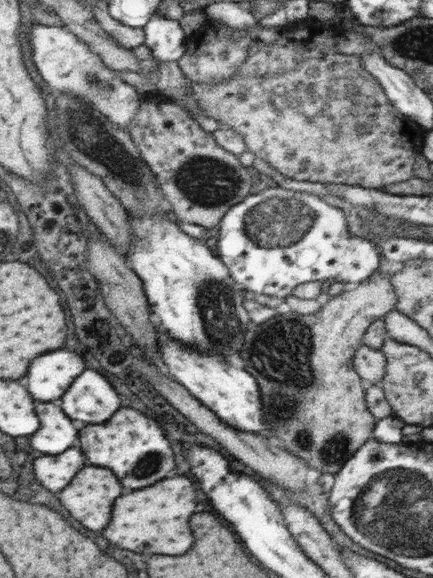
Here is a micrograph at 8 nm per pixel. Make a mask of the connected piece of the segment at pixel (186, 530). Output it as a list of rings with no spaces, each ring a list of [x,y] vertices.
[[[163,479],[157,483],[157,487],[145,487],[141,491],[123,495],[121,503],[117,503],[117,515],[109,525],[109,531],[105,531],[105,537],[109,537],[115,545],[135,553],[183,555],[195,543],[189,527],[189,517],[195,513],[197,503],[197,489],[191,479]]]

